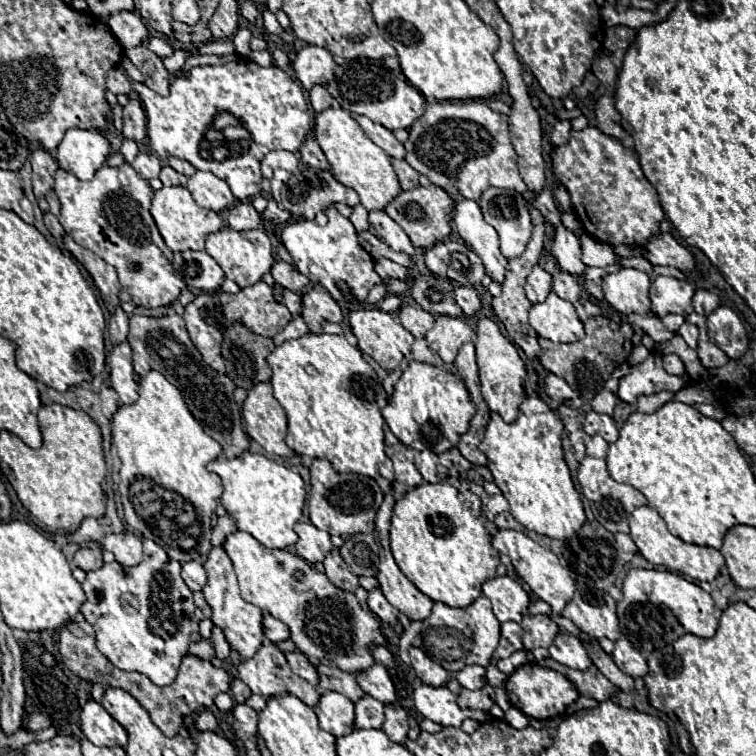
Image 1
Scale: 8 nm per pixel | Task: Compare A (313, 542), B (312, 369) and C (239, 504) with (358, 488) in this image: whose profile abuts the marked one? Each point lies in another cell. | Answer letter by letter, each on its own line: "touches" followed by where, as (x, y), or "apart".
A: touches (319, 528)
B: touches (343, 472)
C: touches (306, 503)

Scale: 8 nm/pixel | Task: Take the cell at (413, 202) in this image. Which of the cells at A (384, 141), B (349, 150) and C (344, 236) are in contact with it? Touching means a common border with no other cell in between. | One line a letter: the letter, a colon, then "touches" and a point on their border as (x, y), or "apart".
A: apart
B: touches (392, 199)
C: apart

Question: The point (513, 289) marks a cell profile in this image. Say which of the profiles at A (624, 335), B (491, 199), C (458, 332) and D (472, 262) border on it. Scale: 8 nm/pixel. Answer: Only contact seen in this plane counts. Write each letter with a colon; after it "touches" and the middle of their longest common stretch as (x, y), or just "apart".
A: touches (539, 347)
B: touches (531, 232)
C: apart
D: apart

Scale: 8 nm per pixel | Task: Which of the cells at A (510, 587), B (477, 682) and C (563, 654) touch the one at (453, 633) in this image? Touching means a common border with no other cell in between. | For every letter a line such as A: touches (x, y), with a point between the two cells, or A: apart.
A: touches (491, 607)
B: touches (470, 664)
C: apart

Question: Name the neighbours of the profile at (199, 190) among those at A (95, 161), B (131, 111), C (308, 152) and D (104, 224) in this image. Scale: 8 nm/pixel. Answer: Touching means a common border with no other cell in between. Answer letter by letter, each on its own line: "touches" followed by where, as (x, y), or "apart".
A: apart
B: apart
C: apart
D: apart

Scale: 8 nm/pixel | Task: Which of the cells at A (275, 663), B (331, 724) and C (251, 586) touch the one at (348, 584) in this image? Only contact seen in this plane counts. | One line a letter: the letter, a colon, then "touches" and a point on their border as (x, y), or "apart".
A: apart
B: apart
C: touches (336, 586)

